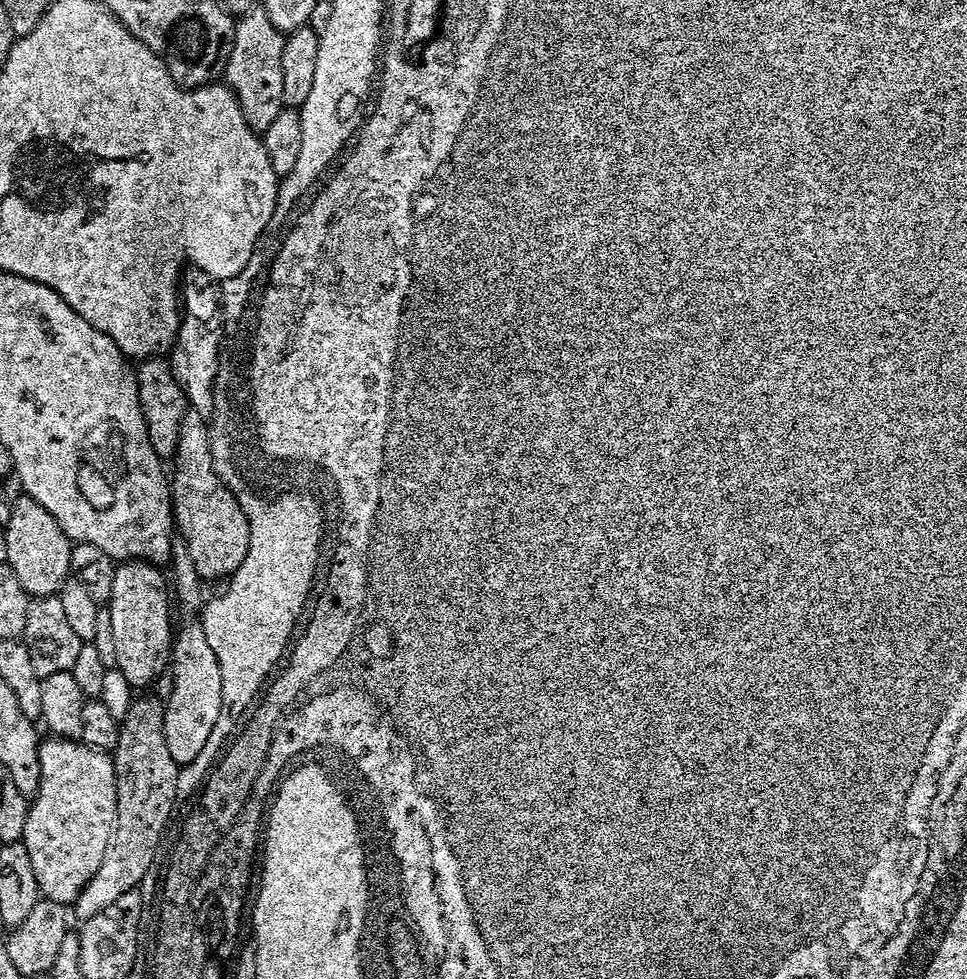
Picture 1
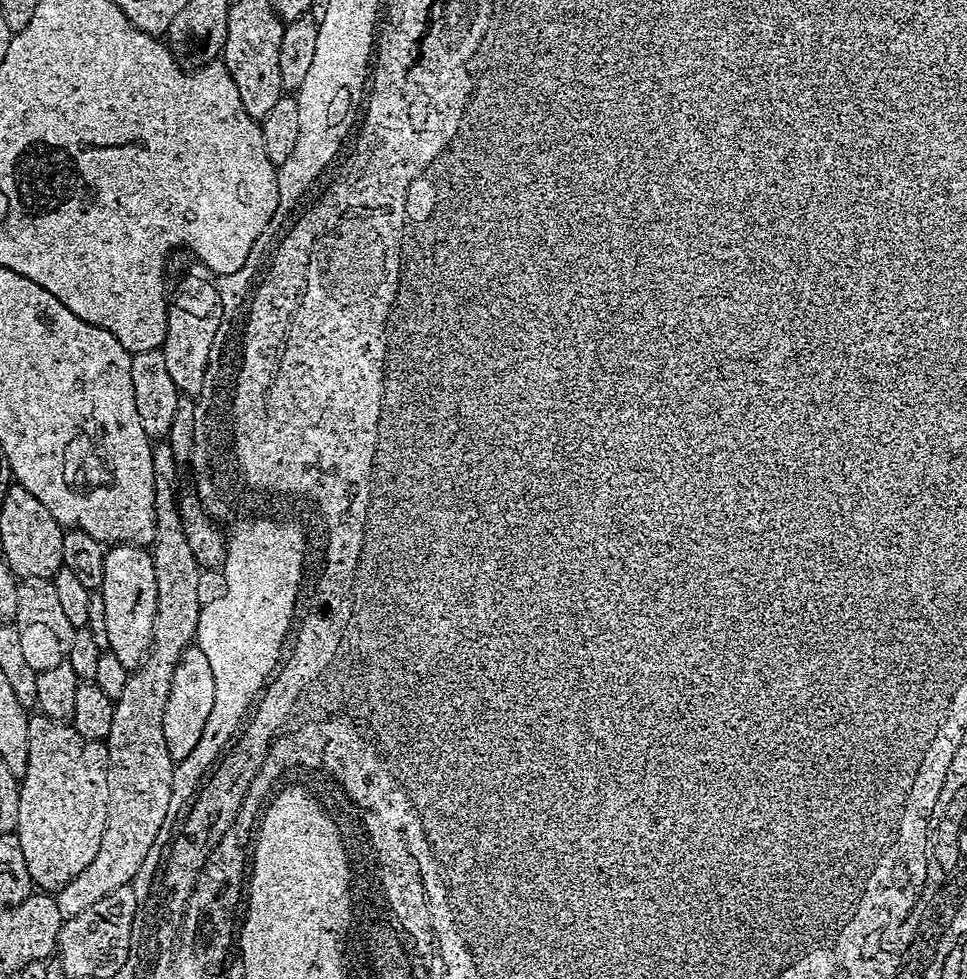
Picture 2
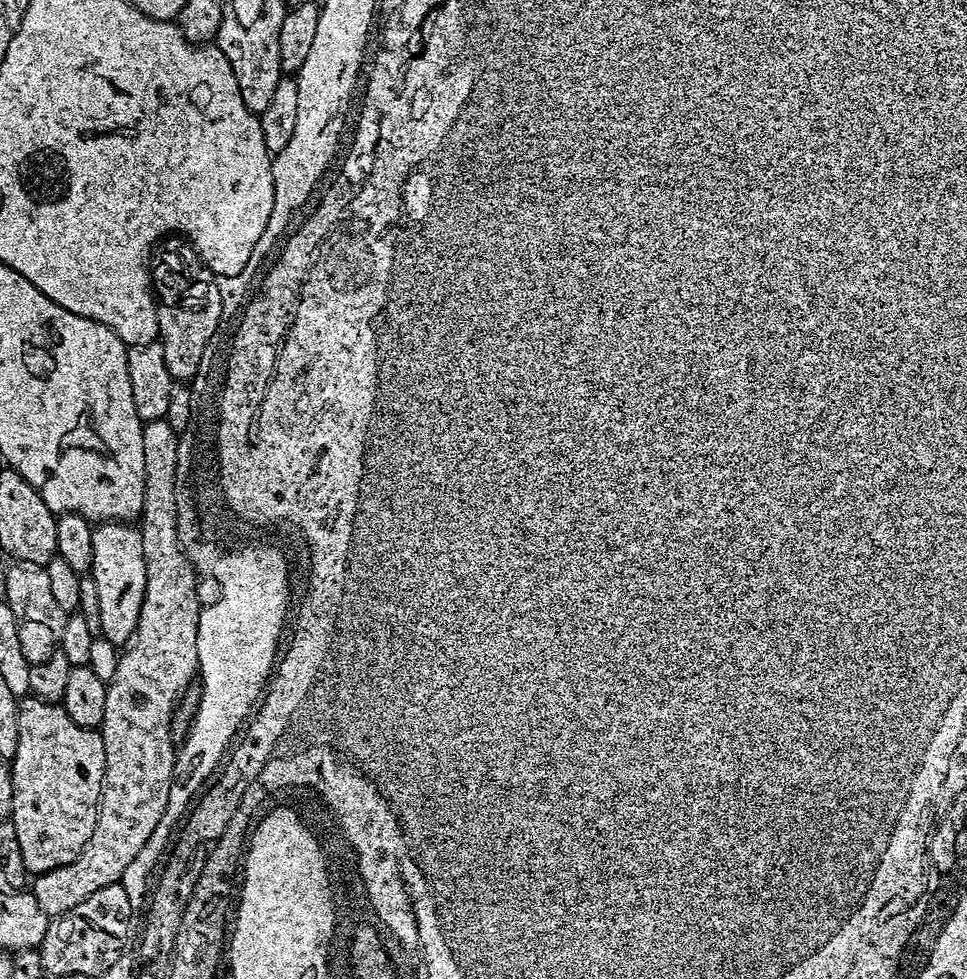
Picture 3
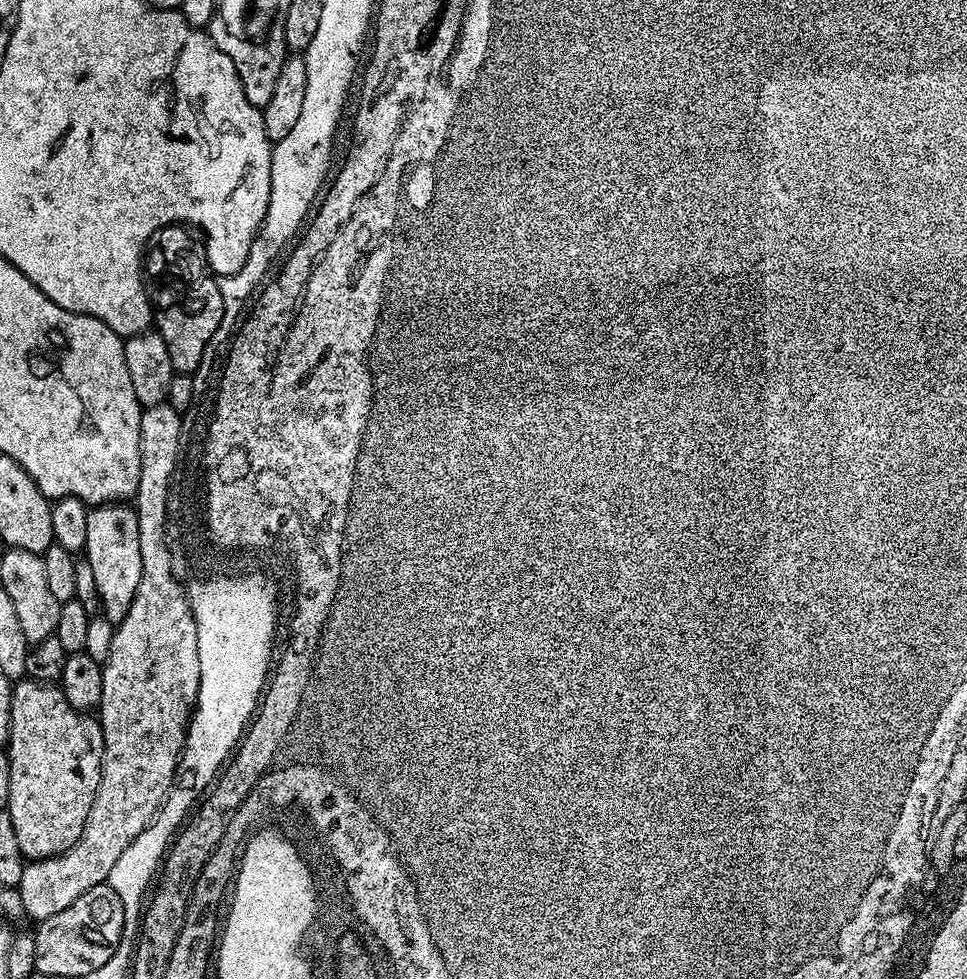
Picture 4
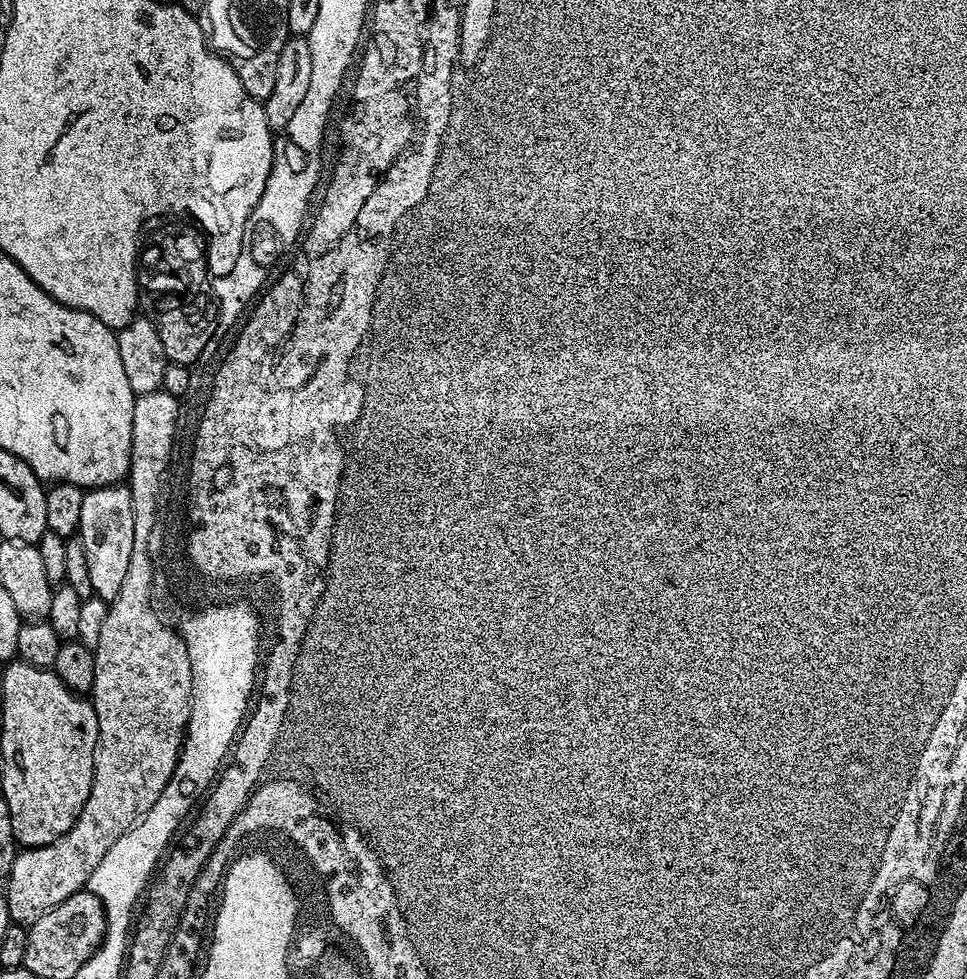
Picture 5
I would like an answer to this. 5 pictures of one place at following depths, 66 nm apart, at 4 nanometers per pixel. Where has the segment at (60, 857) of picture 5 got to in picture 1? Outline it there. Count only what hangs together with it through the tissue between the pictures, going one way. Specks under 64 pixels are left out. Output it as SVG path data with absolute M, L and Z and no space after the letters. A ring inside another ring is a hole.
M121 723L117 746L111 758L116 767L118 790L116 824L112 827L106 854L102 854L98 874L86 882L76 899L74 911L80 922L106 910L106 906L110 906L110 902L118 902L122 894L139 889L158 844L156 836L167 815L173 793L173 777L178 772L178 765L170 758L169 747L166 746L163 724Z

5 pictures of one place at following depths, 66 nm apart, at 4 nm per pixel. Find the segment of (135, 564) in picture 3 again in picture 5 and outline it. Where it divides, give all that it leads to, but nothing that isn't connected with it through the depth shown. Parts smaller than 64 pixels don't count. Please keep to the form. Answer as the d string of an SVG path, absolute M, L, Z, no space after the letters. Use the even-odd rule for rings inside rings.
M115 484L85 491L78 536L79 539L82 538L86 576L93 589L91 591L95 594L95 597L110 604L117 598L118 590L121 589L122 582L125 581L126 574L129 572L130 558L133 557L134 514L131 489L124 484Z

